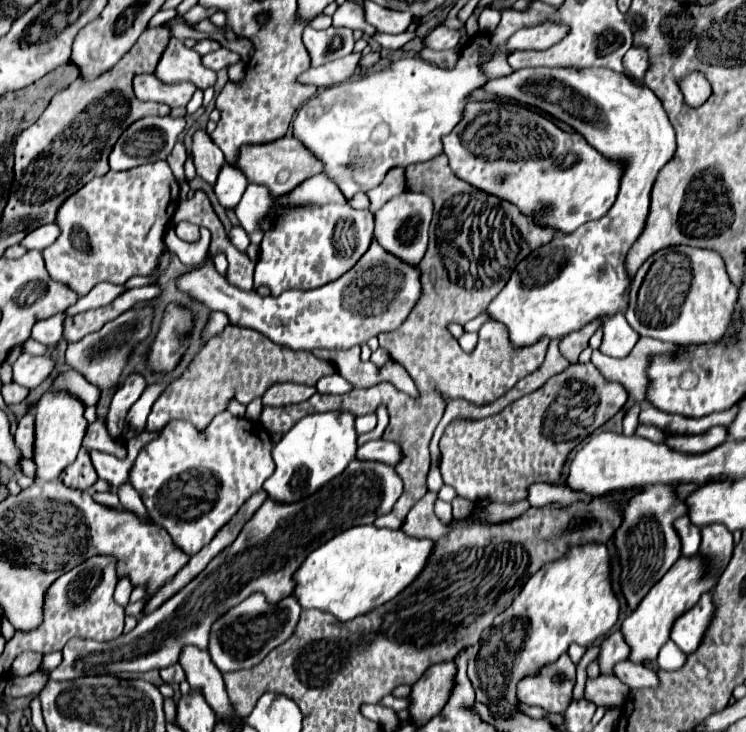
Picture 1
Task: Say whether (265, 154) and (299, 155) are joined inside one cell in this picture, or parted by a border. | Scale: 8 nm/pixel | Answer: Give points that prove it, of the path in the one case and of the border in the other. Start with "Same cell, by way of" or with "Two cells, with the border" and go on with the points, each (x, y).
Same cell, by way of (282, 155)

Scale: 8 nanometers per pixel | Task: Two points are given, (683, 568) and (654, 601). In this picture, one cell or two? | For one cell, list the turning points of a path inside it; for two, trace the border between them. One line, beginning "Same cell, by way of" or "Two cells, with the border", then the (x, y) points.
Same cell, by way of (665, 583)

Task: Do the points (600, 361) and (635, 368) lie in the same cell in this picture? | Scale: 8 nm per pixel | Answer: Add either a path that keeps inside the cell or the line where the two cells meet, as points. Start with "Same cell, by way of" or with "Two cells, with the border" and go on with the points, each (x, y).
Same cell, by way of (617, 367)

